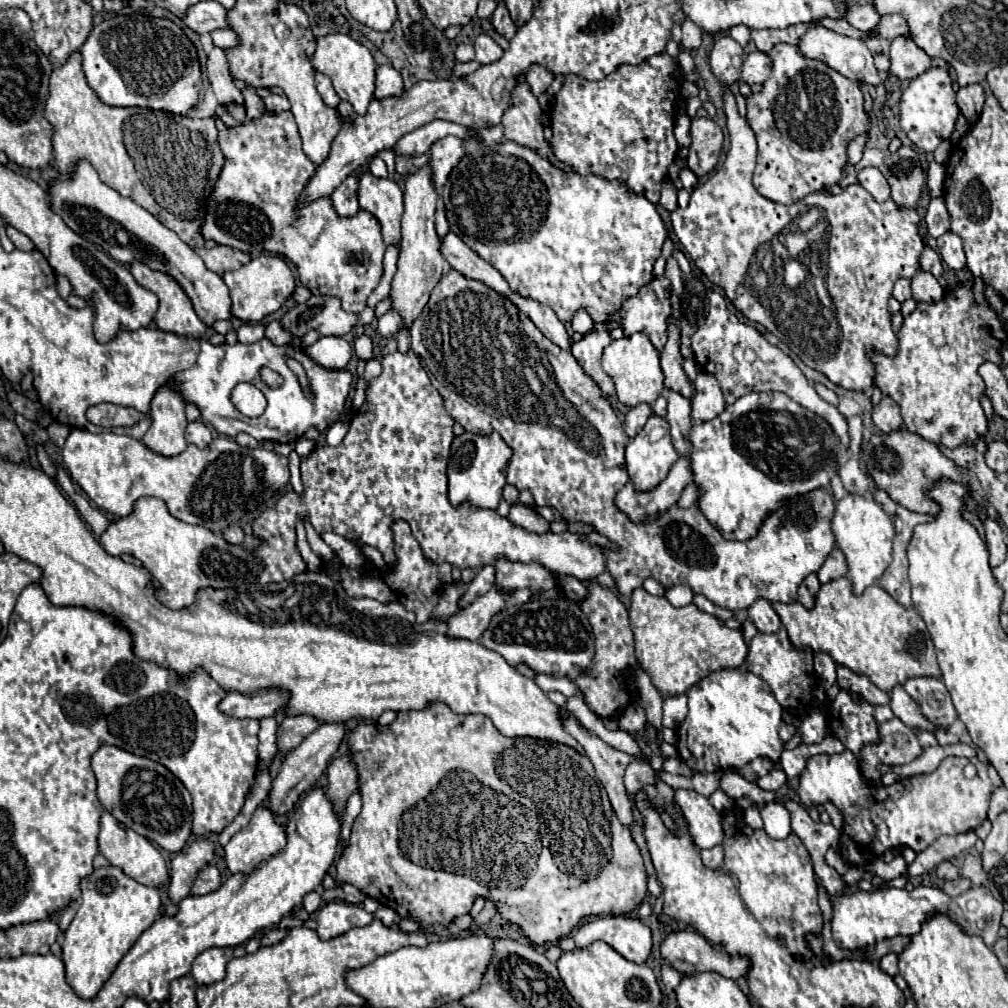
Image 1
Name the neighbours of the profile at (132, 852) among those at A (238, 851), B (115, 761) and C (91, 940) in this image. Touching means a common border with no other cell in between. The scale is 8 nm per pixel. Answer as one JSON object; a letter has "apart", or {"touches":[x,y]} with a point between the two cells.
{"A":"apart","B":{"touches":[130,828]},"C":{"touches":[132,877]}}

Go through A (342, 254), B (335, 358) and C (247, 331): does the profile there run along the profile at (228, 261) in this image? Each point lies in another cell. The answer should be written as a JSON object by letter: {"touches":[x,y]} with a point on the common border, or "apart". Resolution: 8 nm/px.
{"A":{"touches":[236,248]},"B":"apart","C":"apart"}

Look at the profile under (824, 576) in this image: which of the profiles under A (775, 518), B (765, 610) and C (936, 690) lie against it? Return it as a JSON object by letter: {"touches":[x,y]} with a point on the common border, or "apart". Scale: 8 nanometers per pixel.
{"A":{"touches":[825,560]},"B":"apart","C":"apart"}

